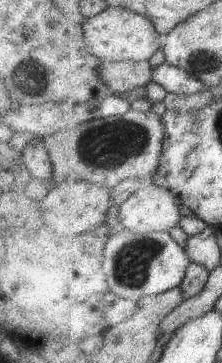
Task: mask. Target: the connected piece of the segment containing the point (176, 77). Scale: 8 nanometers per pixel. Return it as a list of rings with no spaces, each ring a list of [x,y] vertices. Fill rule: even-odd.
[[[164,62],[154,70],[154,80],[163,84],[169,93],[192,95],[204,90],[206,84],[194,74],[181,67]]]

